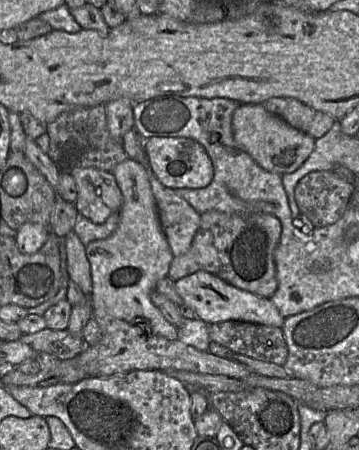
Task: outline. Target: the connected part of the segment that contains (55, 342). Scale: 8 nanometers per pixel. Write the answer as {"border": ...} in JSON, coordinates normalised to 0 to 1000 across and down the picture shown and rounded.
{"border":[[[125,729],[92,742],[64,742],[53,758],[78,764],[103,784],[128,782],[167,800],[198,798],[240,771],[231,749],[203,744],[189,731]]]}

